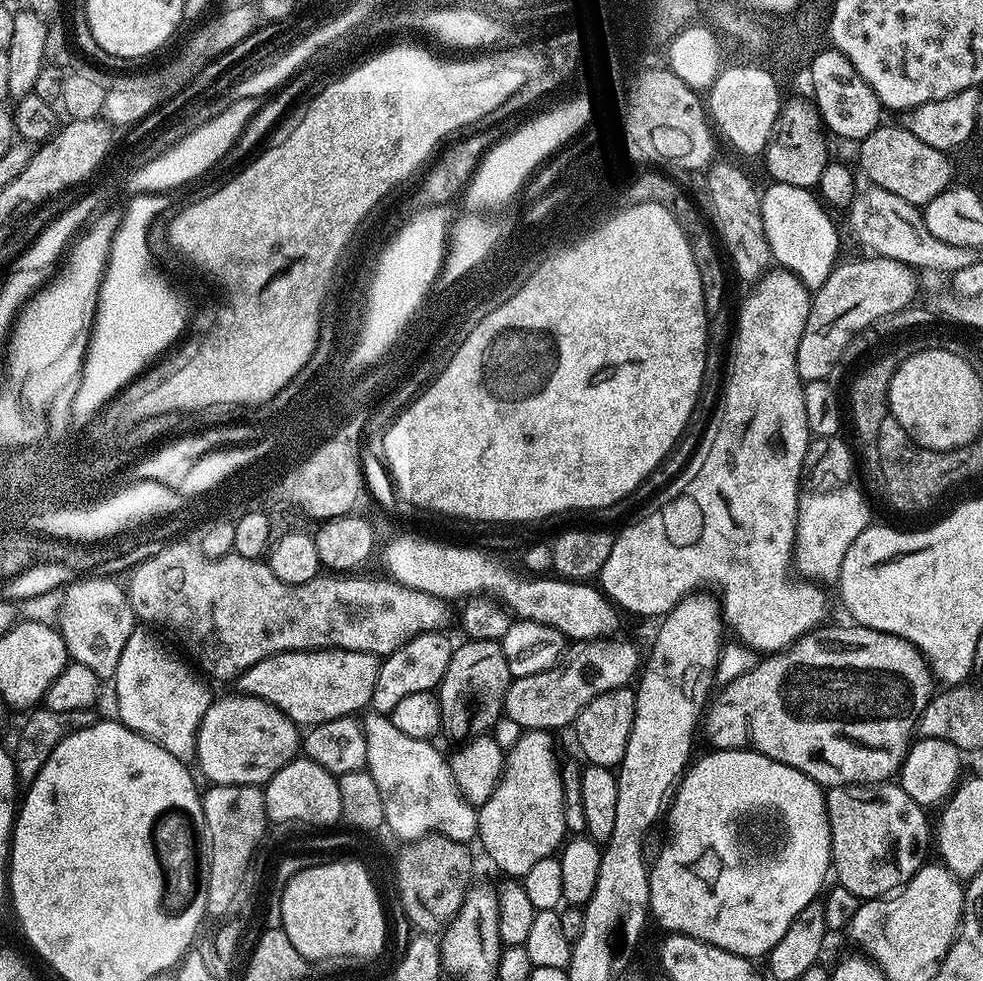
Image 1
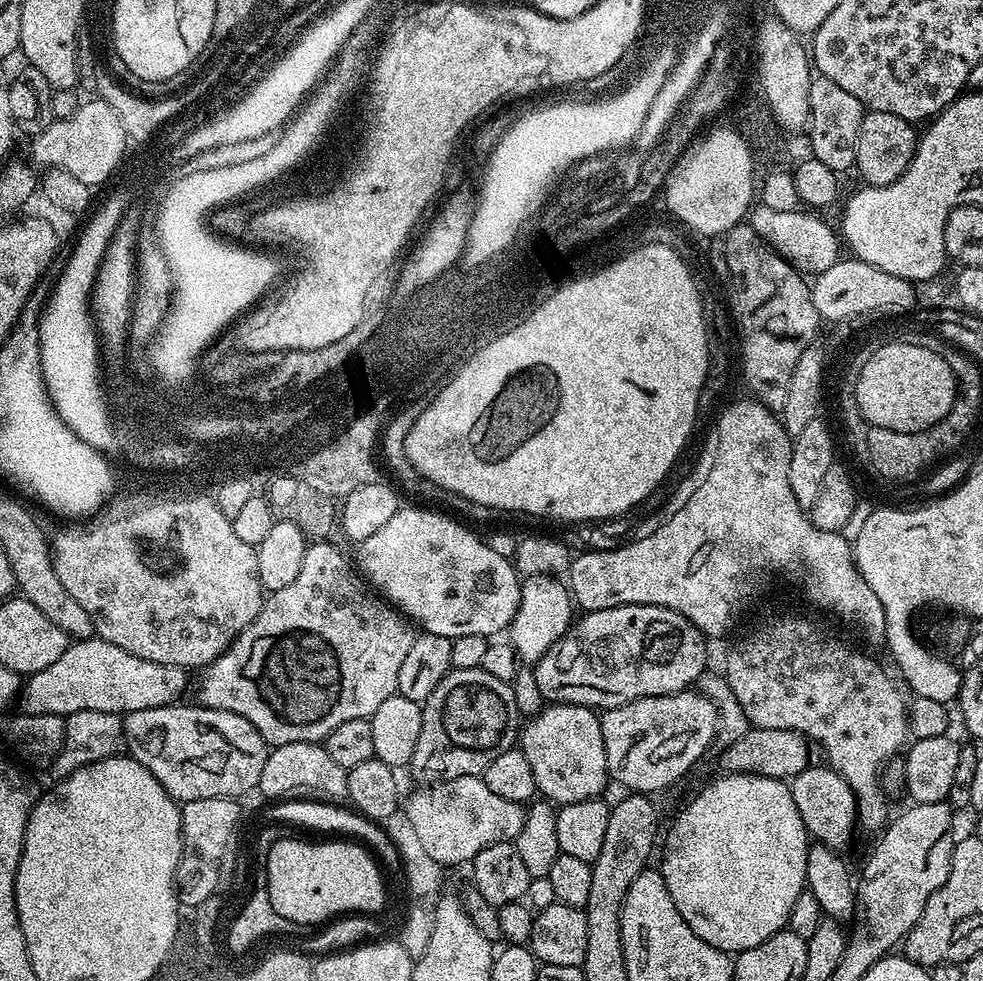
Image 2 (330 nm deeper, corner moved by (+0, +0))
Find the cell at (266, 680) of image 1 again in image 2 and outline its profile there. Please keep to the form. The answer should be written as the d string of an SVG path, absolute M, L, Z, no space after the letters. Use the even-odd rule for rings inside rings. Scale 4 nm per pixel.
M99 638L77 640L55 662L23 681L18 708L30 714L69 716L78 710L102 710L127 714L138 710L161 708L179 701L188 688L189 673L173 664L150 662L130 654L114 642Z

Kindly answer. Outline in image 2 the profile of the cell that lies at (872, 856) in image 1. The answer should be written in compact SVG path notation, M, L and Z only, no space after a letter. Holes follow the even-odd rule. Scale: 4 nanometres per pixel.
M809 766L802 774L793 776L790 781L794 806L798 806L802 822L813 841L825 844L827 848L844 850L858 832L856 818L856 795L848 783L827 766Z

